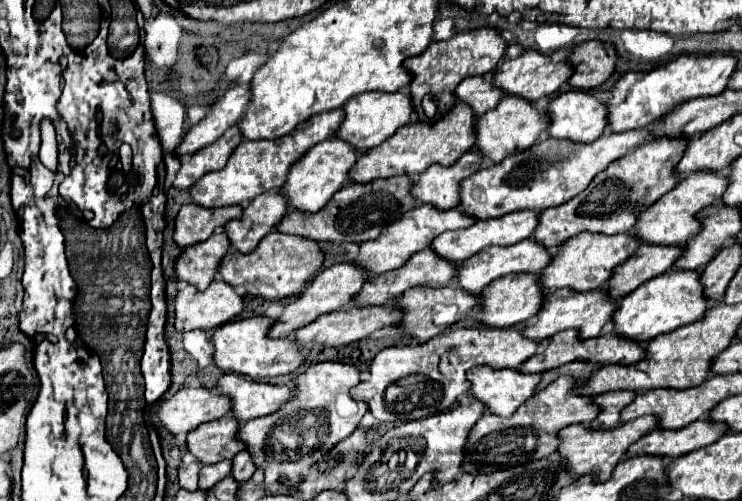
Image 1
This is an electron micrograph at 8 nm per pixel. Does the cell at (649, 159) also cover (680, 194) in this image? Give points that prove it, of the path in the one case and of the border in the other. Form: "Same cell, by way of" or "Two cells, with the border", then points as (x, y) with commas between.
Two cells, with the border (642, 211), (642, 208), (650, 207), (650, 204), (655, 203), (657, 199), (660, 199), (666, 192), (669, 192), (670, 188), (679, 183), (680, 178)

